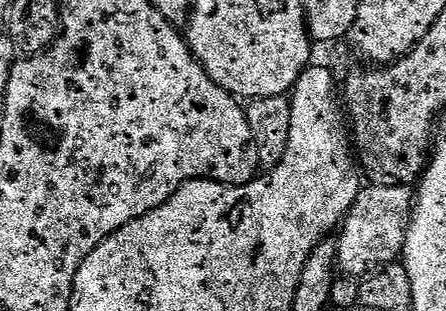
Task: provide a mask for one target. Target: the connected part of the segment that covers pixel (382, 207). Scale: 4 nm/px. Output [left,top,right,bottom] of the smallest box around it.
[336,184,414,278]

